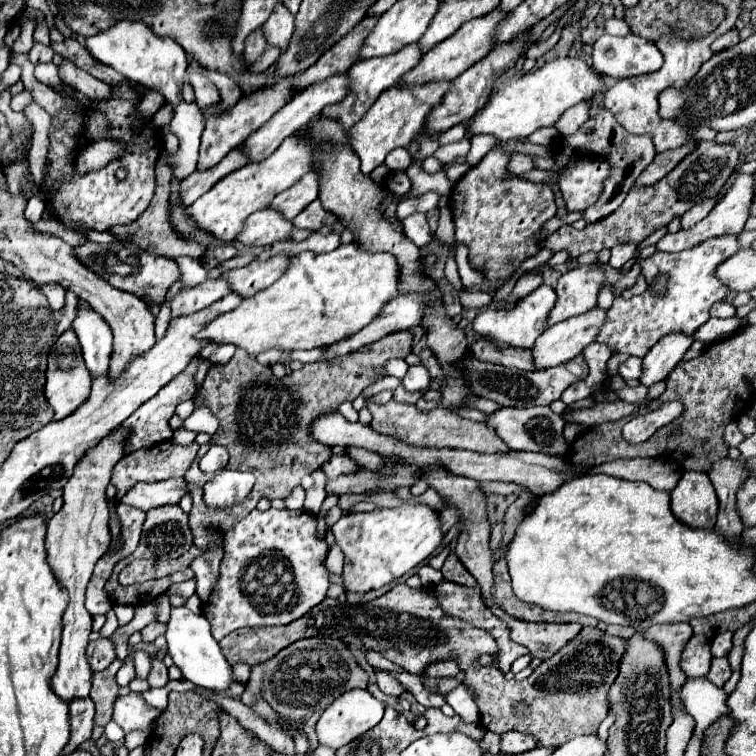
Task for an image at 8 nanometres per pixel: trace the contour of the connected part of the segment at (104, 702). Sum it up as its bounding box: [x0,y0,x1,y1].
[90,659,122,727]

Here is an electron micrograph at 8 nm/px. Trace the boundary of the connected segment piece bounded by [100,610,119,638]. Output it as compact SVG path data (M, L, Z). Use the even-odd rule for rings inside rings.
M110 610L106 614L106 622L102 629L100 630L102 638L109 638L114 631L119 627L117 617L113 610Z

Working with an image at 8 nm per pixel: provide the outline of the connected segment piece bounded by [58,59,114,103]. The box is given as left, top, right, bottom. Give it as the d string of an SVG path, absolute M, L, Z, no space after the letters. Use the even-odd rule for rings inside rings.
M64 59L64 63L62 63L62 67L60 67L58 73L60 73L60 79L62 79L64 83L68 83L70 87L78 89L80 93L92 97L96 103L108 101L108 97L114 95L110 85L106 85L104 81L92 77L92 75L86 73L86 71L78 69L70 59Z

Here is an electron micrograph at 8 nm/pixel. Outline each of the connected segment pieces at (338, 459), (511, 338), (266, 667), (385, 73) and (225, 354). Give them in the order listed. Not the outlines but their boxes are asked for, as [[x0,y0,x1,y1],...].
[[322,455,358,477],[474,285,556,347],[242,637,368,751],[322,43,426,129],[208,345,238,363]]

